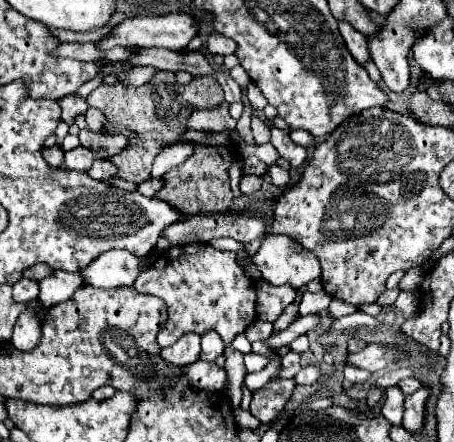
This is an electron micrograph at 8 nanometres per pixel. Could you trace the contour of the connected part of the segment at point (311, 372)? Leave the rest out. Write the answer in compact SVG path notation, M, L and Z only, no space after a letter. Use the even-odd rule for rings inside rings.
M304 366L304 368L294 376L294 380L296 380L298 384L302 384L302 386L314 384L318 378L320 378L320 368L316 368L316 366Z

